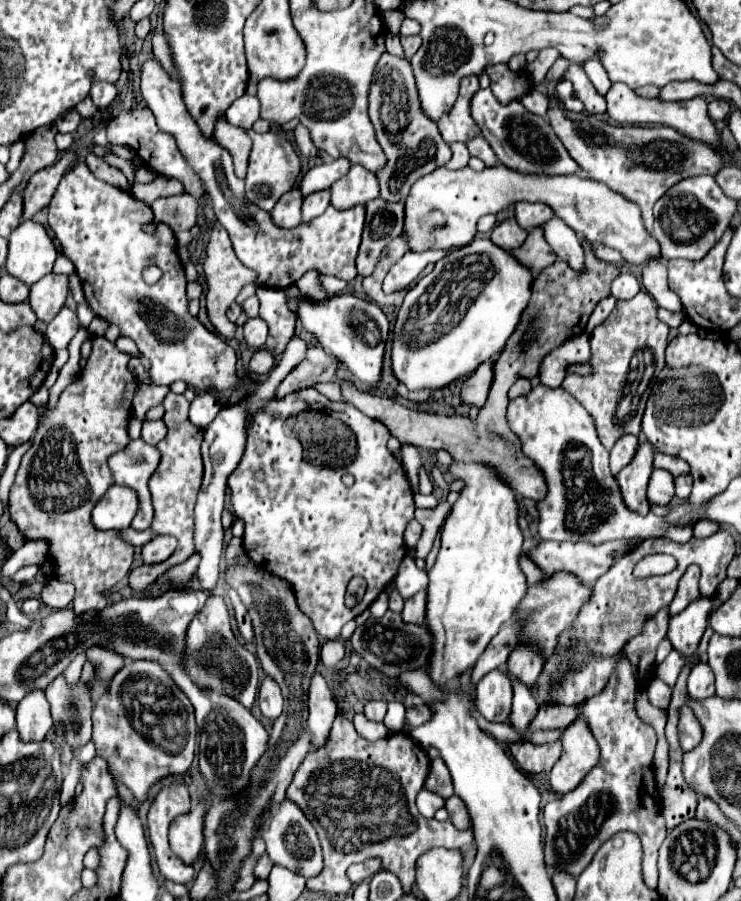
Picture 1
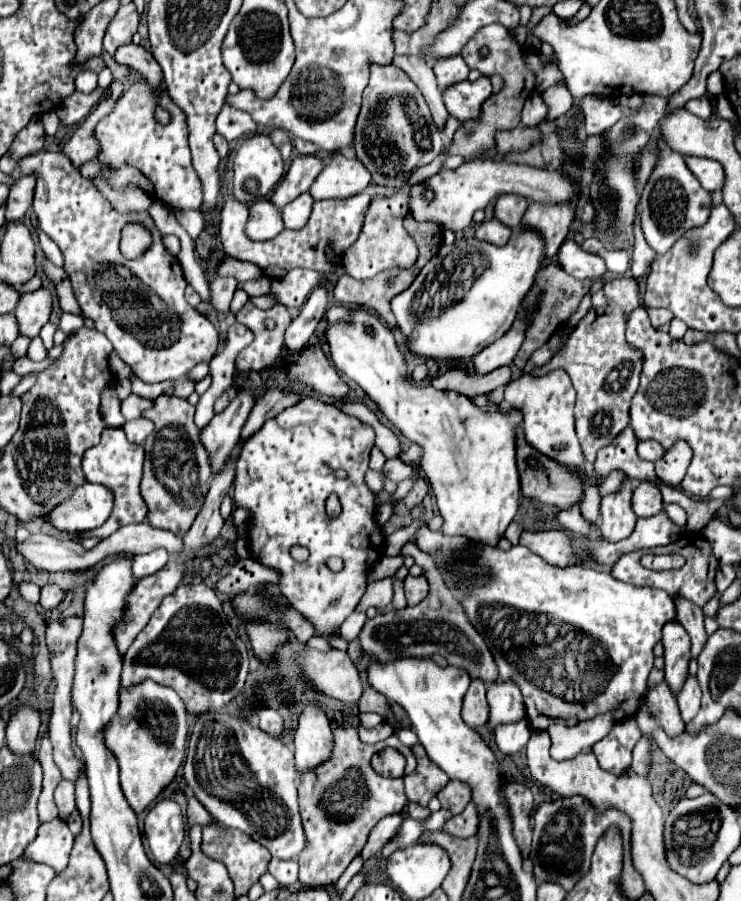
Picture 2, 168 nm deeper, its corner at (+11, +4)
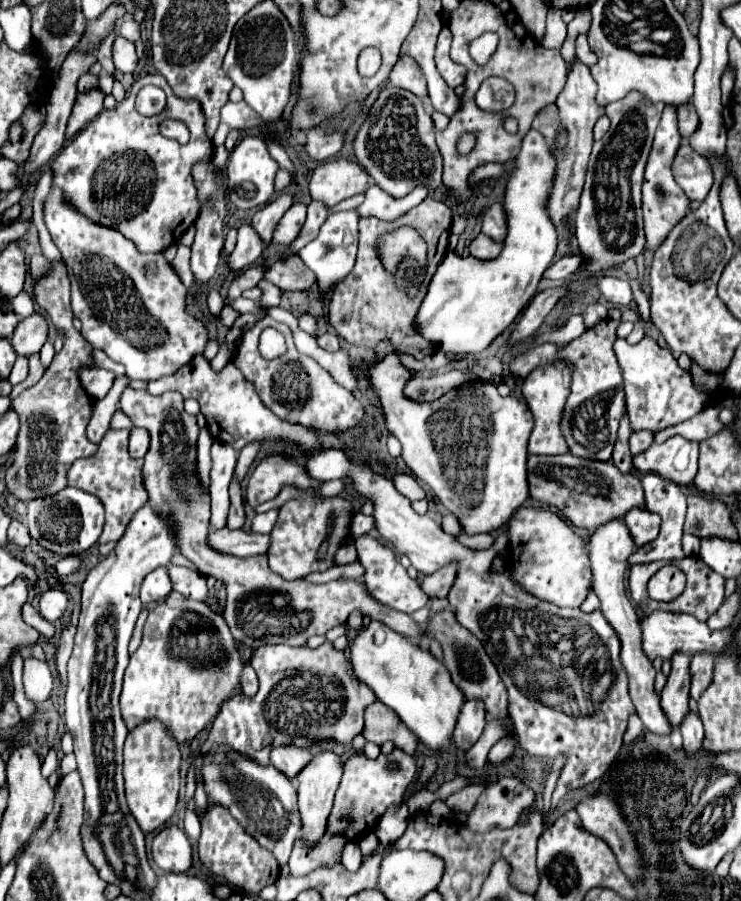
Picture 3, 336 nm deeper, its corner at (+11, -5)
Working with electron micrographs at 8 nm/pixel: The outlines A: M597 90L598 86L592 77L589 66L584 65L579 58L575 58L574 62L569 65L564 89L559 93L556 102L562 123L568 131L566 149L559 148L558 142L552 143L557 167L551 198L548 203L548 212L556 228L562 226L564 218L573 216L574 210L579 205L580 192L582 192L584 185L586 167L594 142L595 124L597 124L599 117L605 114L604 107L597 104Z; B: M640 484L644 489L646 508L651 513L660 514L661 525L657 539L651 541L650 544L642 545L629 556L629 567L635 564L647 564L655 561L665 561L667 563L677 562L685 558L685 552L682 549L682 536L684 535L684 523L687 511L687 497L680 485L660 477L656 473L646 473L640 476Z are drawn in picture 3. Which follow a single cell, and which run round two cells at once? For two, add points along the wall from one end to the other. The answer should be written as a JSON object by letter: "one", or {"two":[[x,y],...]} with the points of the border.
{"A":"one","B":"one"}

